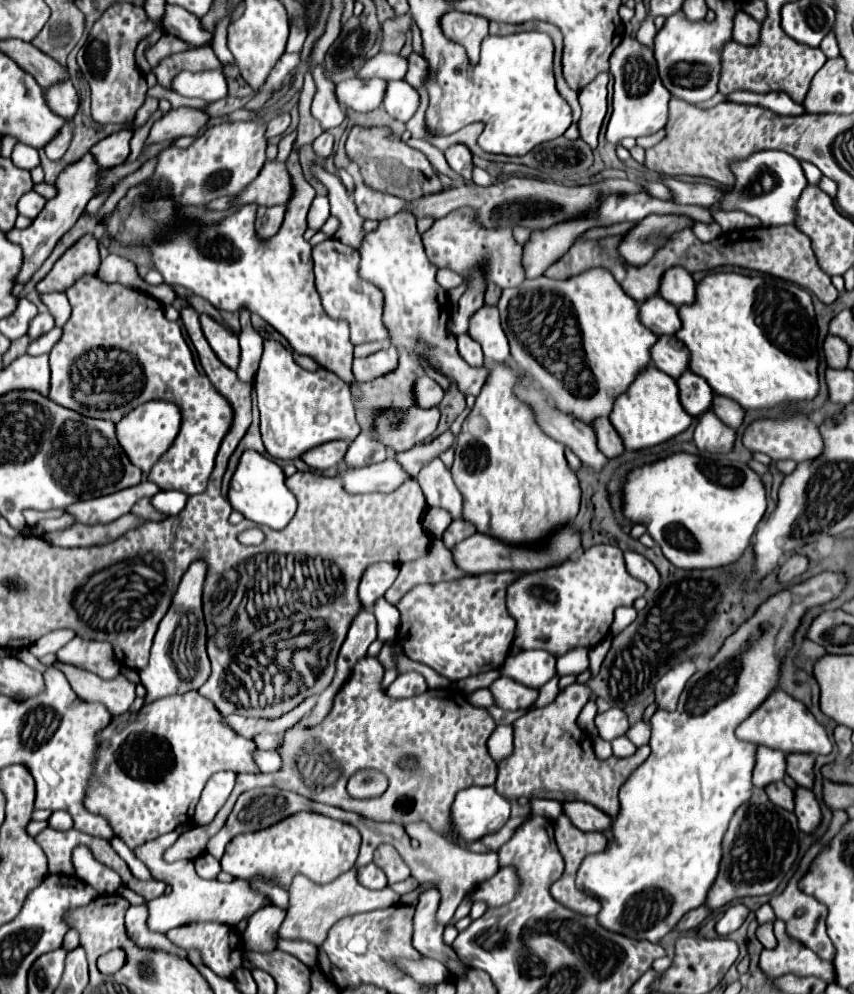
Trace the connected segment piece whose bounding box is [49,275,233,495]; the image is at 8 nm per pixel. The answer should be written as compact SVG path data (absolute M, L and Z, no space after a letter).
M95 275L79 279L65 293L73 307L73 313L63 327L63 337L55 343L55 347L49 353L49 399L85 417L107 419L113 423L119 423L129 411L153 399L171 399L179 403L182 414L181 431L173 445L165 451L165 455L153 465L151 473L147 475L147 481L155 483L163 491L177 489L187 495L203 493L207 489L207 481L215 465L219 443L223 435L229 431L233 411L227 399L223 399L213 389L211 381L197 371L191 349L183 339L179 323L165 319L163 305L159 301L147 299L147 295L139 295L139 291L131 291L129 287L123 287L119 283L101 283Z

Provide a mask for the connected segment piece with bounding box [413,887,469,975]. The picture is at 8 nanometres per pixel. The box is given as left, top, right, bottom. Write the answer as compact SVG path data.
M427 887L419 895L417 911L415 911L415 931L413 931L413 947L431 959L441 961L453 975L463 975L469 967L461 963L451 947L447 947L441 939L443 925L435 923L435 911L439 905L439 891L435 887Z

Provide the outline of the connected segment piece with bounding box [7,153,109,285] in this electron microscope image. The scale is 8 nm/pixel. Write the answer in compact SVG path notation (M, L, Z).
M87 153L83 159L79 159L77 163L69 165L67 169L61 171L61 175L57 177L57 195L53 199L49 199L43 207L43 211L39 213L39 217L33 219L33 223L27 229L11 229L7 233L7 239L11 239L11 243L21 245L23 249L23 267L15 277L17 285L23 285L31 279L31 275L43 265L43 261L49 257L49 253L53 251L55 243L75 225L75 221L79 219L79 215L85 211L85 205L89 203L91 197L97 195L99 189L99 177L103 173L107 173L109 167L103 167L95 161L95 157L91 153Z

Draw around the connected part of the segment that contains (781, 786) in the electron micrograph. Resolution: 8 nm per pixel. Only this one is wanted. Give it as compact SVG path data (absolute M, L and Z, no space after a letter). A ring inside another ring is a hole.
M773 783L771 787L765 787L765 791L775 805L779 805L787 811L795 809L795 793L785 783Z

